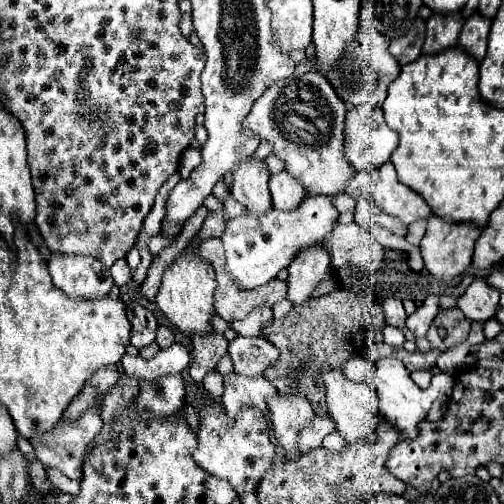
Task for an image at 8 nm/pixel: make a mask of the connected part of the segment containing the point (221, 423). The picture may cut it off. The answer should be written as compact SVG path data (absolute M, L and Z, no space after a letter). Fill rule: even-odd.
M206 402L200 410L198 448L194 450L194 460L208 474L228 480L238 494L252 492L272 466L276 454L268 436L270 428L266 414L254 410L254 406L244 406L236 418L228 418L228 412L220 406L220 402Z

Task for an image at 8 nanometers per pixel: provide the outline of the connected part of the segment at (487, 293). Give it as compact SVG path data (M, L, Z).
M480 276L466 288L466 292L458 298L456 306L464 312L468 320L486 322L496 314L498 298L500 292L492 290L492 286L488 286L488 282L484 282L484 278Z

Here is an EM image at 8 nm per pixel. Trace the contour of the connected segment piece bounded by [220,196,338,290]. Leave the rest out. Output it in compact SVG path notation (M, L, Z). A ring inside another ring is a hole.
M306 196L296 210L268 210L268 214L256 216L244 212L232 220L226 220L224 232L220 236L226 256L226 270L232 274L236 286L240 288L260 288L268 284L276 274L290 264L298 250L318 244L332 232L336 224L338 210L330 204L328 196Z

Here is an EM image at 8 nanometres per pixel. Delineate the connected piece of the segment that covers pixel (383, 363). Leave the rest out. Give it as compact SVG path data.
M382 358L382 360L374 362L370 384L374 384L374 388L378 392L380 412L400 428L402 438L414 438L416 436L416 426L418 426L420 420L426 418L432 402L437 399L444 399L445 402L450 400L455 379L450 374L442 374L440 372L440 374L434 374L430 388L422 390L422 388L418 388L412 382L408 370L404 368L404 364L400 360L396 360L396 358Z

